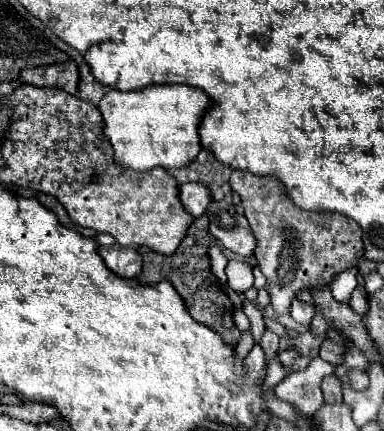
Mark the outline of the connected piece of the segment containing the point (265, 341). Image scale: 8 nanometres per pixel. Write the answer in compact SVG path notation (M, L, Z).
M267 332L263 338L261 338L261 346L263 346L263 350L265 350L265 358L267 358L267 362L277 354L277 350L279 350L279 336L275 336L273 332Z

